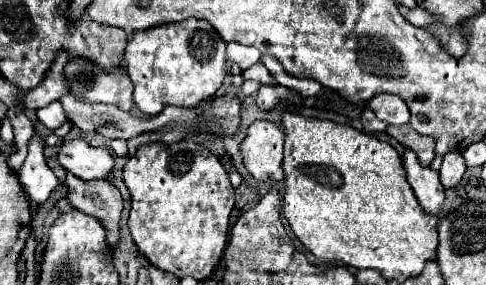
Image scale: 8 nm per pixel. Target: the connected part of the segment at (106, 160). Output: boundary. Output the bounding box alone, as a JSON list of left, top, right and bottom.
[58,139,114,181]

